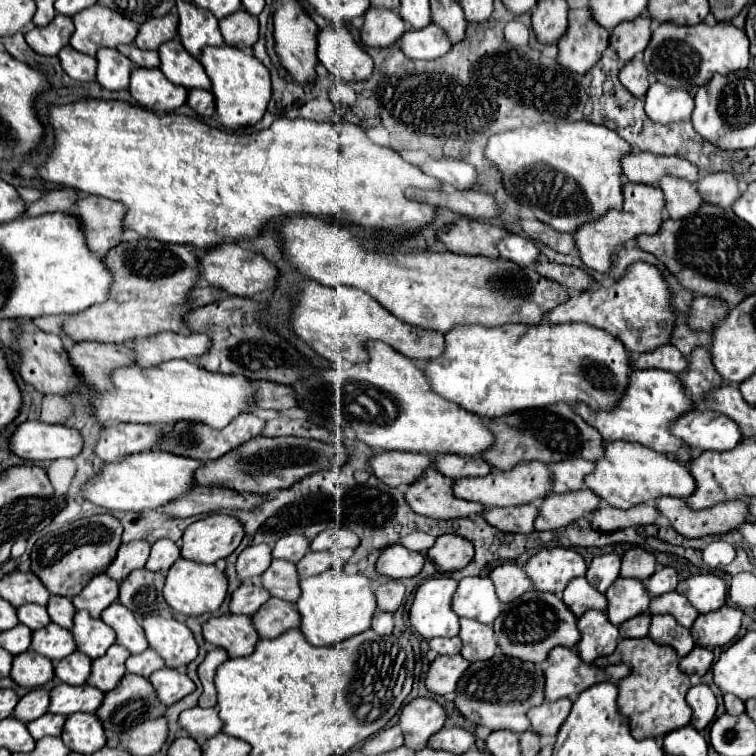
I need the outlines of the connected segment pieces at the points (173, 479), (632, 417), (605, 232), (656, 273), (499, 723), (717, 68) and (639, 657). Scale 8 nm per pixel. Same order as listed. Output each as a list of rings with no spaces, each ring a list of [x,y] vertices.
[[[150,450],[140,452],[124,458],[122,462],[110,462],[102,468],[100,474],[96,474],[86,486],[84,496],[108,510],[124,510],[124,512],[144,512],[144,510],[156,510],[166,504],[170,504],[176,498],[182,498],[188,494],[196,482],[194,472],[204,466],[200,460],[192,460],[186,456],[176,456],[162,450]]]
[[[666,370],[632,372],[628,390],[612,412],[592,412],[586,404],[574,406],[576,414],[580,414],[588,424],[592,424],[604,436],[604,440],[638,442],[638,444],[648,446],[662,454],[672,452],[678,460],[682,460],[686,464],[692,462],[694,448],[688,448],[688,444],[684,444],[684,440],[674,438],[670,434],[670,426],[674,420],[678,420],[680,416],[684,416],[684,412],[690,412],[692,408],[694,408],[694,402],[688,398],[684,388],[680,388],[680,378]]]
[[[626,182],[622,210],[610,210],[604,218],[584,224],[576,230],[574,240],[576,240],[582,262],[588,268],[594,268],[596,272],[608,272],[612,268],[612,252],[616,248],[620,248],[626,240],[632,240],[640,234],[656,234],[660,230],[660,224],[664,222],[662,212],[664,212],[664,196],[658,186]]]
[[[636,262],[628,268],[626,276],[614,288],[600,286],[580,294],[572,294],[568,302],[550,310],[544,318],[550,324],[584,322],[596,326],[620,338],[628,352],[642,354],[642,352],[652,352],[670,342],[674,332],[676,310],[672,304],[668,282],[664,280],[662,272],[648,262]]]
[[[496,654],[484,662],[472,662],[464,676],[460,676],[456,686],[454,704],[464,718],[476,726],[486,726],[490,730],[510,730],[526,732],[530,730],[530,720],[526,712],[544,702],[544,672],[538,664]]]
[[[664,22],[652,32],[652,40],[644,50],[644,64],[658,82],[670,88],[698,88],[708,84],[714,74],[728,74],[736,70],[746,70],[750,62],[748,36],[744,30],[732,26],[730,22],[718,22],[714,26],[696,24],[696,26],[678,26]]]
[[[628,638],[620,640],[616,652],[610,656],[596,658],[592,664],[616,664],[624,662],[630,666],[630,676],[618,682],[618,710],[630,720],[630,732],[636,740],[660,738],[672,732],[674,728],[686,726],[692,718],[690,706],[686,704],[686,692],[690,690],[690,678],[680,672],[678,656],[672,648],[660,646],[646,638]]]

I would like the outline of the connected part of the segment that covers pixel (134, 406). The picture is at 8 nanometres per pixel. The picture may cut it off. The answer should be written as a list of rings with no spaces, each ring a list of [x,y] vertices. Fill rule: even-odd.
[[[170,360],[156,368],[140,368],[132,364],[112,372],[114,392],[102,392],[92,400],[94,416],[100,422],[144,422],[172,426],[176,422],[202,422],[212,428],[228,426],[238,414],[244,414],[254,404],[256,388],[240,374],[220,374],[198,368],[196,362]]]

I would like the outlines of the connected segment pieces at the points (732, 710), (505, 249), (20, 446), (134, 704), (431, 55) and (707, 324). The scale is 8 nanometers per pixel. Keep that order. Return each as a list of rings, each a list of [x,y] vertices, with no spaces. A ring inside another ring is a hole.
[[[724,694],[724,704],[726,704],[726,712],[728,714],[744,714],[744,702],[732,694]]]
[[[506,236],[504,240],[498,242],[500,256],[506,260],[512,260],[520,266],[534,266],[540,260],[540,250],[536,248],[534,240],[522,238],[522,236]]]
[[[24,422],[16,428],[10,450],[30,462],[58,460],[58,458],[76,458],[82,452],[82,434],[76,428],[60,424]]]
[[[126,674],[118,682],[118,686],[104,696],[102,706],[96,710],[96,716],[102,720],[102,724],[104,724],[106,730],[114,730],[114,732],[122,734],[122,732],[126,732],[126,730],[142,724],[144,720],[152,720],[156,716],[162,716],[164,708],[166,706],[156,698],[156,692],[154,692],[152,684],[146,678],[136,676],[136,674]]]
[[[428,24],[422,30],[406,30],[400,38],[400,50],[410,60],[436,60],[450,48],[452,44],[446,32],[436,24]]]
[[[696,296],[692,310],[690,310],[688,324],[694,330],[712,332],[716,322],[726,318],[728,310],[730,310],[730,306],[724,304],[724,300],[716,300],[716,298],[710,298],[710,296]]]

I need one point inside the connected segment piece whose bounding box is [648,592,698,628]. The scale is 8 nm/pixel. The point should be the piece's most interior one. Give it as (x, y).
(676, 604)

